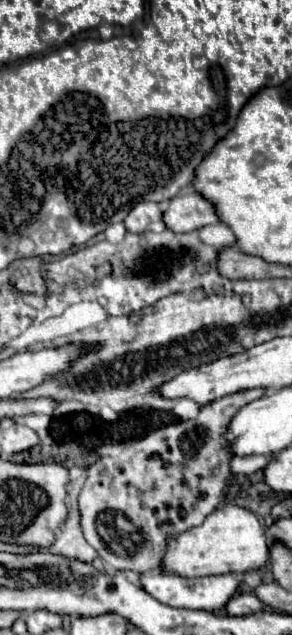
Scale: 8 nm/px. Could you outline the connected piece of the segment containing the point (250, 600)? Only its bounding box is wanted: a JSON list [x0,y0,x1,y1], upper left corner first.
[225,593,263,615]

